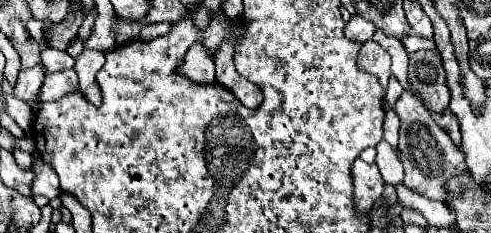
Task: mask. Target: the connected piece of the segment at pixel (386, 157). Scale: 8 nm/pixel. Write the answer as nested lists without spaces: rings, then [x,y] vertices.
[[[384,139],[376,145],[376,149],[378,149],[376,163],[380,167],[380,173],[386,185],[392,185],[392,187],[400,185],[404,179],[404,169],[395,149]]]

